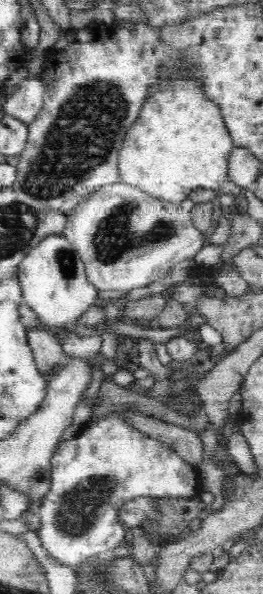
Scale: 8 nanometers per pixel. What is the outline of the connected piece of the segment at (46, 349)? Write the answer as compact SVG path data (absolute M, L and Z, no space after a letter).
M27 330L26 338L33 352L34 362L42 373L51 371L53 366L59 366L65 360L64 351L56 336L45 330Z

